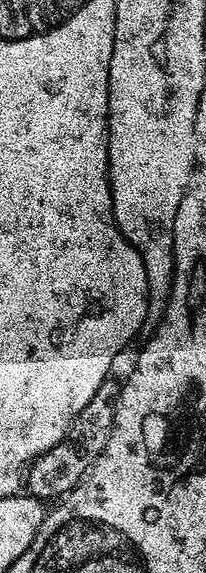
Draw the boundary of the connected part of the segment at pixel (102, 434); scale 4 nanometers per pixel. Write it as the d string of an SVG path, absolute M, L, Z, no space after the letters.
M103 380L94 388L92 400L84 404L84 412L76 416L70 425L70 431L48 452L30 463L25 475L24 486L31 498L61 500L78 487L80 480L94 467L94 462L104 452L104 444L108 444L108 436L112 432L119 383L114 380Z

